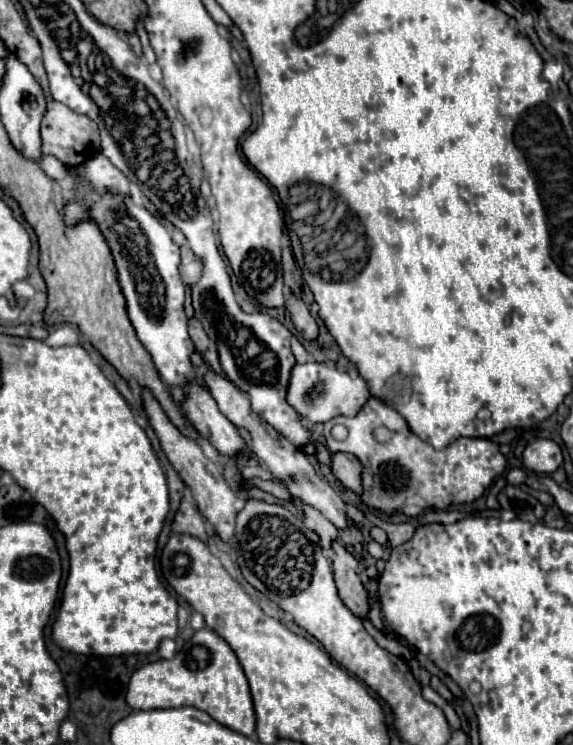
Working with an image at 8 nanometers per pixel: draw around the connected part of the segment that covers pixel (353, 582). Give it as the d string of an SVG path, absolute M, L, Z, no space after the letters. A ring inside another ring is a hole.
M337 539L331 543L331 547L335 551L333 577L339 589L339 597L357 617L365 617L369 609L369 595L359 577L359 561Z

